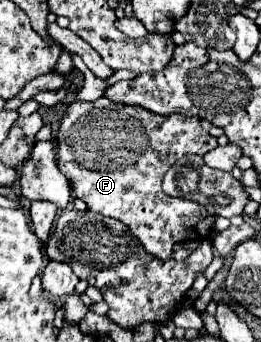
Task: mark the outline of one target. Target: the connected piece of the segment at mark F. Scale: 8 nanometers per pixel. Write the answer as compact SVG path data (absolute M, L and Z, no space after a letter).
M101 97L97 101L73 101L65 111L65 117L57 133L57 155L59 155L57 165L63 171L63 175L69 179L75 195L87 203L89 211L123 221L131 229L131 233L141 241L147 253L159 259L169 259L175 243L207 239L209 233L213 233L217 217L207 215L207 211L203 211L203 207L199 207L199 203L191 199L171 197L163 193L161 189L163 175L179 157L191 153L205 155L215 147L217 147L217 137L209 135L209 131L205 131L199 125L199 119L195 117L183 117L183 115L161 117L143 107L119 105Z

